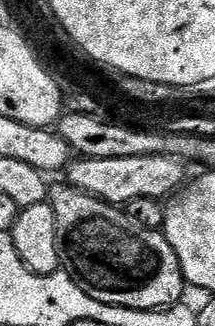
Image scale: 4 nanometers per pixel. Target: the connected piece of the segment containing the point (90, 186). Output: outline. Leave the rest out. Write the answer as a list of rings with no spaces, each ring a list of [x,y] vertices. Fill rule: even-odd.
[[[160,154],[130,159],[80,157],[67,170],[66,181],[75,189],[80,189],[92,197],[124,207],[128,202],[136,199],[160,201],[171,198],[185,184],[184,169],[186,169],[185,162]]]

